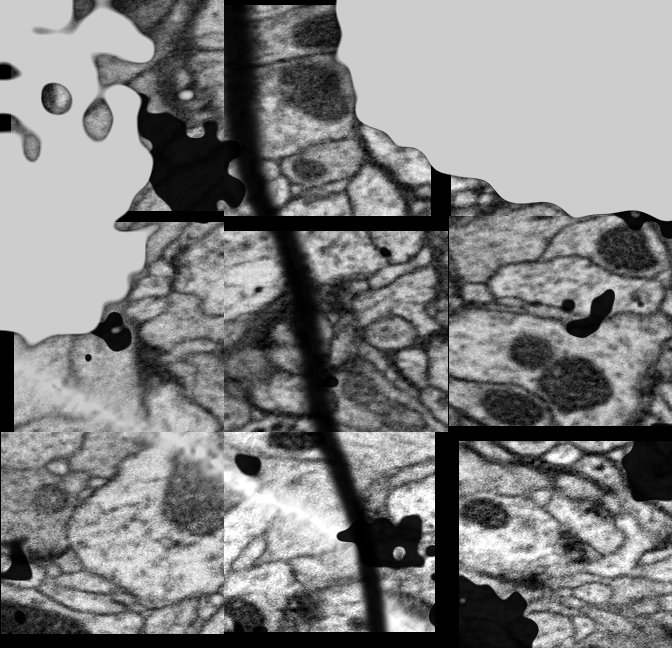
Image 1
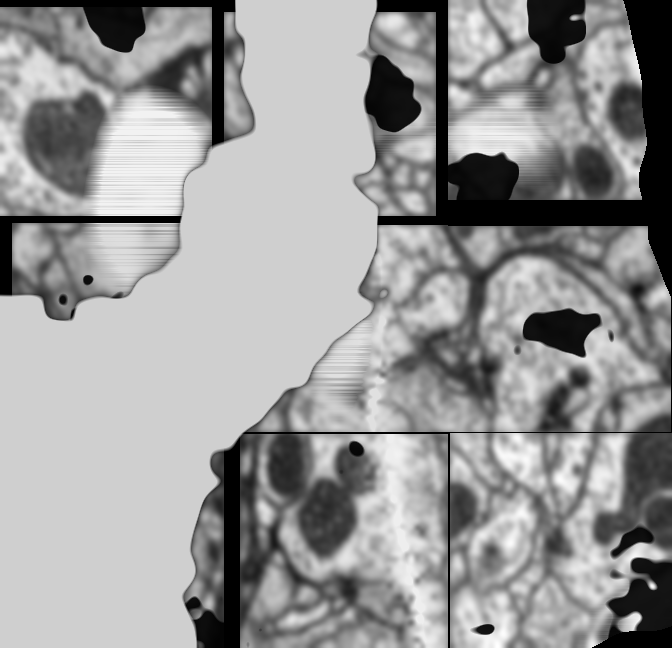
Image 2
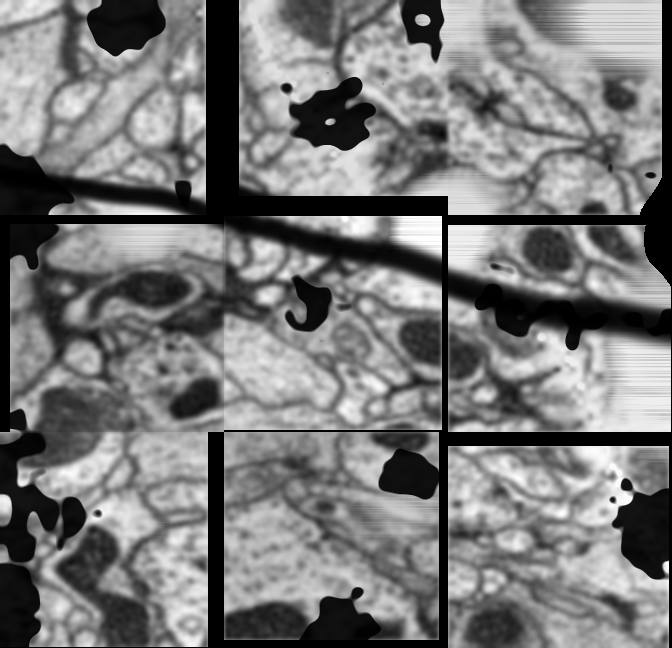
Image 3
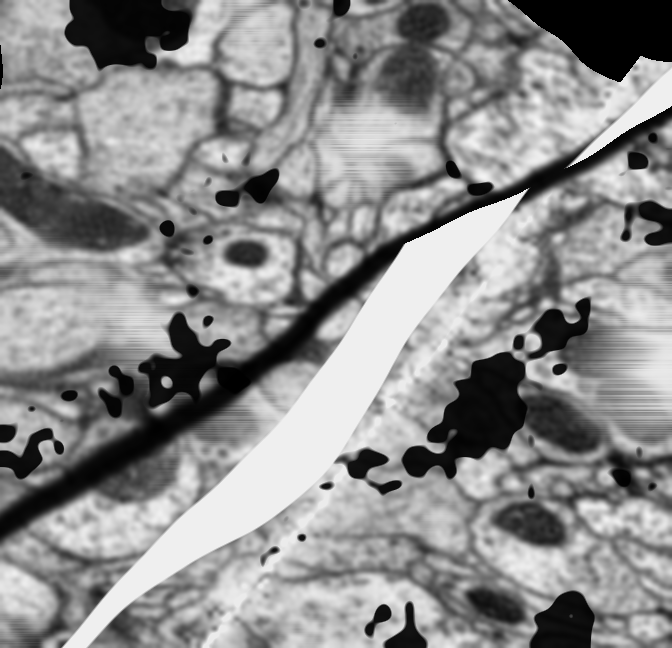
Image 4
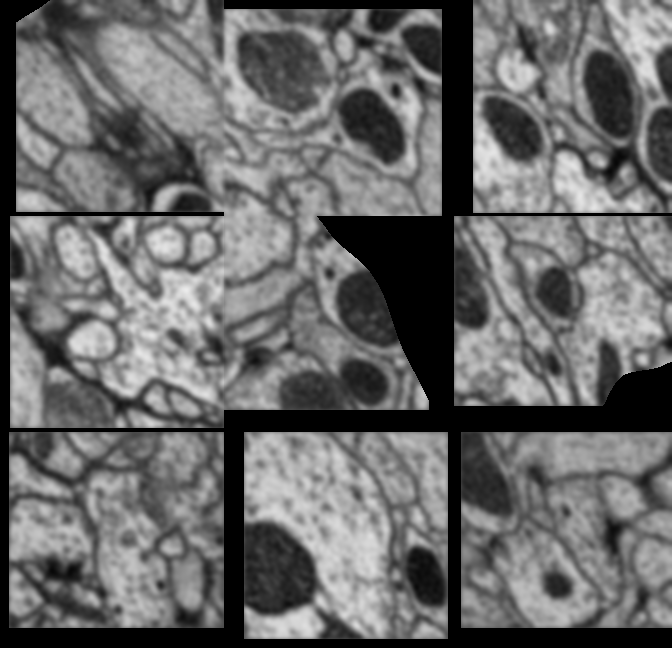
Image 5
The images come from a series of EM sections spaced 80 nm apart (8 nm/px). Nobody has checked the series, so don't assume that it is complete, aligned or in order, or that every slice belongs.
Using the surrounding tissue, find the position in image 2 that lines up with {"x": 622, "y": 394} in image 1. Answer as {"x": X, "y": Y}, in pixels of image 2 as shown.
{"x": 325, "y": 557}

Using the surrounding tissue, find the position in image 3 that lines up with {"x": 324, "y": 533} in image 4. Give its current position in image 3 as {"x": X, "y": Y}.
{"x": 199, "y": 474}

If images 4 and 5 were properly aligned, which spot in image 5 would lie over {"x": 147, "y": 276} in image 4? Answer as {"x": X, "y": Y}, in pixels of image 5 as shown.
{"x": 468, "y": 537}

